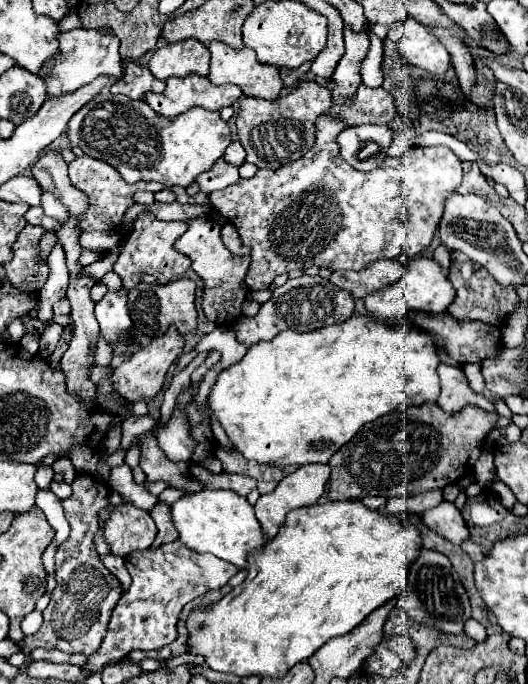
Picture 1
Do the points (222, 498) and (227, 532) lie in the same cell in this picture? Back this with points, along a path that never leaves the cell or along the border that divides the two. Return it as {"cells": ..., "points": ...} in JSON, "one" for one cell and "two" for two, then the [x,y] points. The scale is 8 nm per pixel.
{"cells":"one","points":[[228,515]]}

